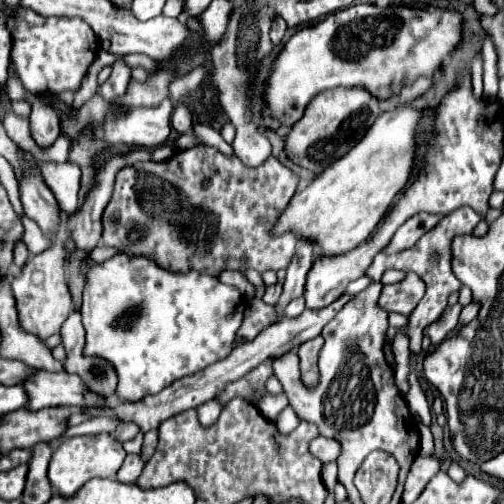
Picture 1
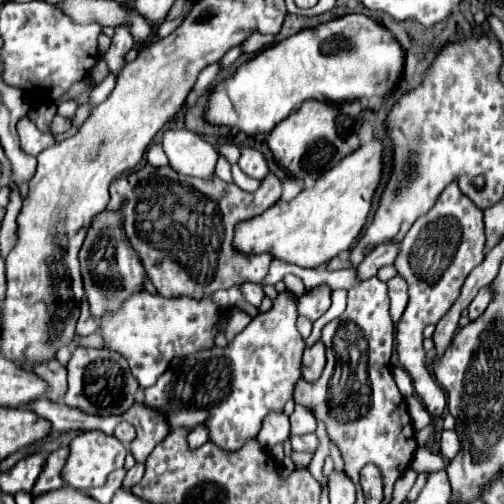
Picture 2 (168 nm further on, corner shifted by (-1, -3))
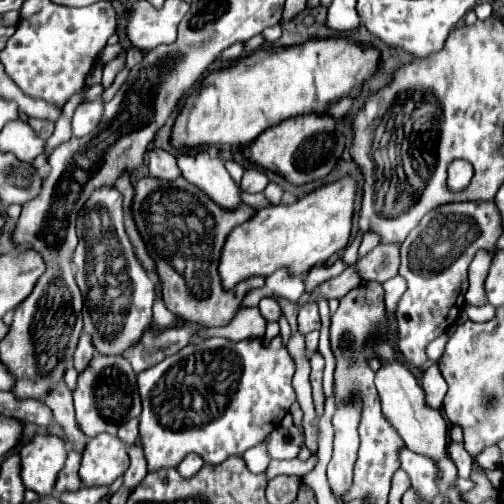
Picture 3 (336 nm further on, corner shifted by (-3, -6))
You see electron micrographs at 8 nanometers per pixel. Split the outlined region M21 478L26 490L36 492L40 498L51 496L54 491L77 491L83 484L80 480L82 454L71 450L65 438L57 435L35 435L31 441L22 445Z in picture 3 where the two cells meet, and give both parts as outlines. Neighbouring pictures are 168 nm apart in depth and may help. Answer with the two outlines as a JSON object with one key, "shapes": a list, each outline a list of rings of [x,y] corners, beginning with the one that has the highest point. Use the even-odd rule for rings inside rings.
{"shapes":[[[[35,435],[31,441],[22,445],[21,455],[21,478],[26,490],[36,492],[40,498],[51,496],[55,491],[55,483],[58,474],[65,465],[65,459],[70,448],[65,438],[57,435]]],[[[69,450],[65,465],[60,471],[55,483],[55,491],[77,491],[83,484],[80,480],[79,469],[81,467],[82,454]]]]}

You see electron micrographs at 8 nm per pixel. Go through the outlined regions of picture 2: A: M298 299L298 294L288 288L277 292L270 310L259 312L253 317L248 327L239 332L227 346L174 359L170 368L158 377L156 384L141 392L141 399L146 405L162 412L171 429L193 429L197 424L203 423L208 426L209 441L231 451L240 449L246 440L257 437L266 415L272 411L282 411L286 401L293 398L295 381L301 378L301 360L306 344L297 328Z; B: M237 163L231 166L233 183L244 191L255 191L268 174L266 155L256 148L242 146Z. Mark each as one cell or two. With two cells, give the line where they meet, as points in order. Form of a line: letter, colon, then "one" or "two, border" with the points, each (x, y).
A: one
B: two, border (237, 163), (243, 173), (260, 181)

